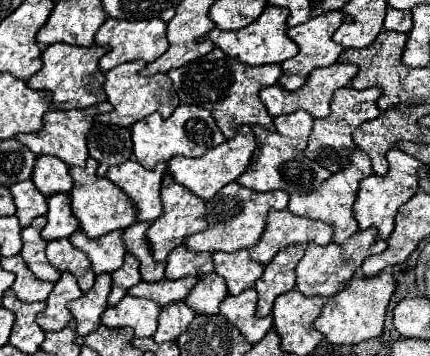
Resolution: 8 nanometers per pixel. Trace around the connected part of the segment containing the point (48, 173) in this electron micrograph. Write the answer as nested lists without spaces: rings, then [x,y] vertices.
[[[43,155],[35,161],[31,179],[45,197],[53,193],[69,193],[73,187],[69,167],[61,159],[51,157],[51,155]]]

